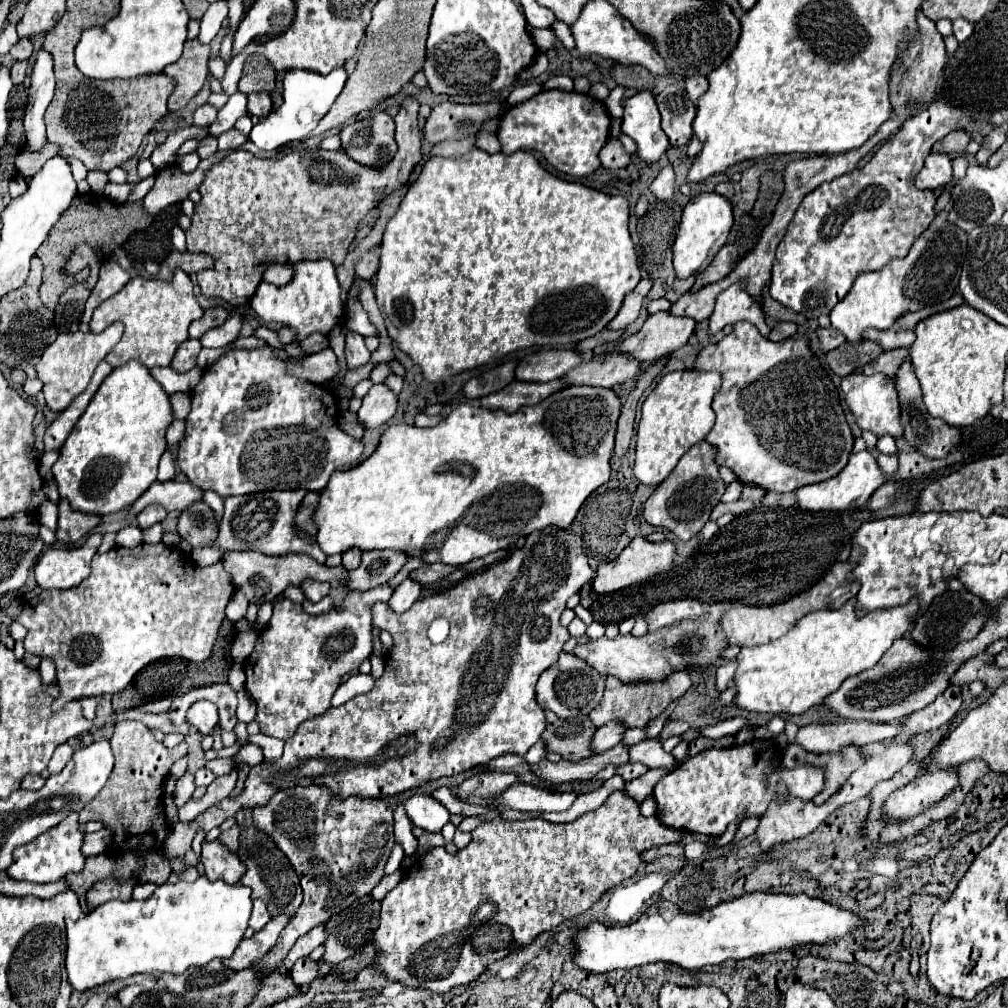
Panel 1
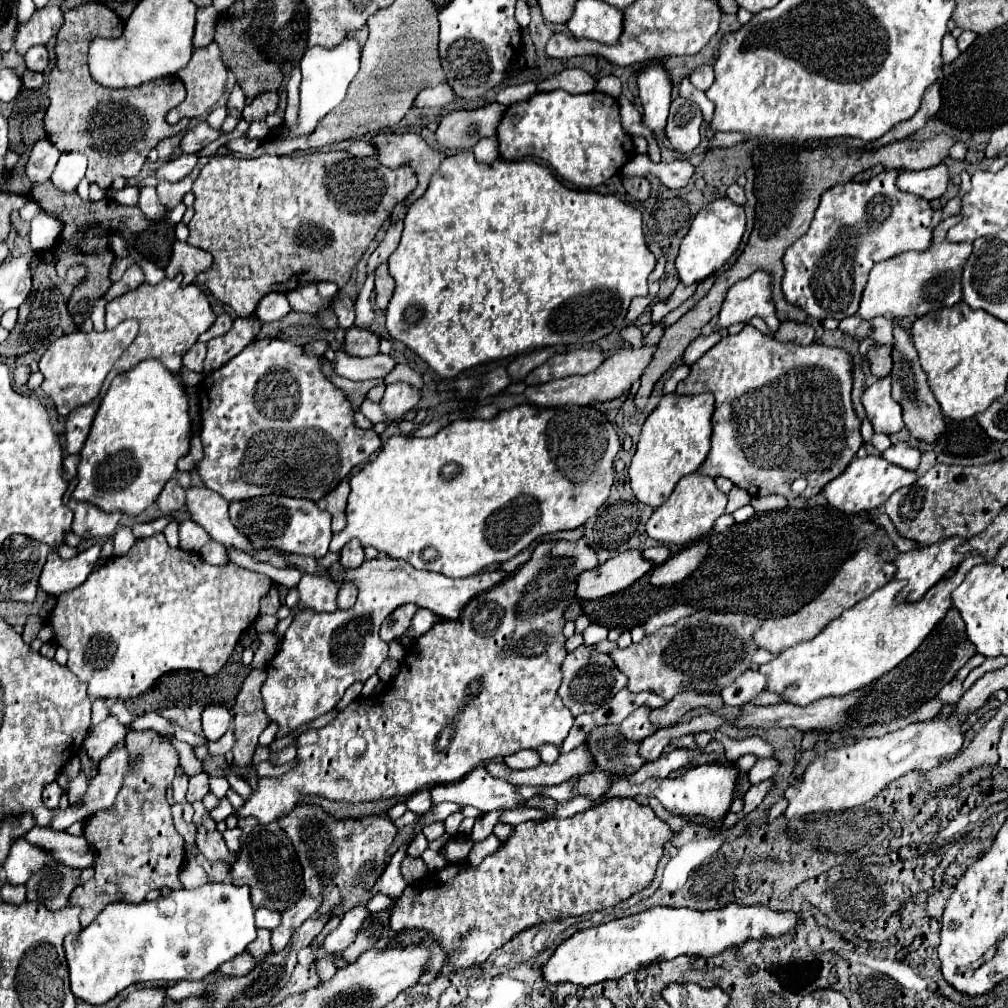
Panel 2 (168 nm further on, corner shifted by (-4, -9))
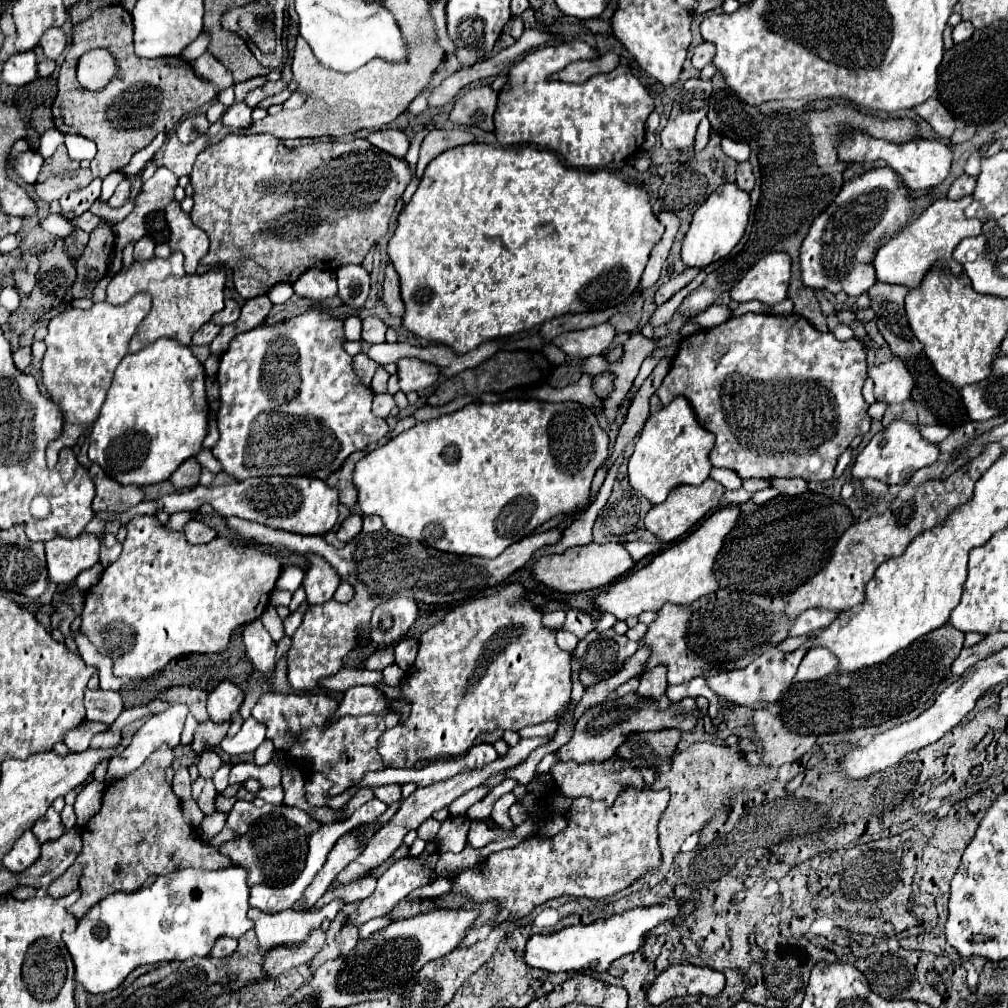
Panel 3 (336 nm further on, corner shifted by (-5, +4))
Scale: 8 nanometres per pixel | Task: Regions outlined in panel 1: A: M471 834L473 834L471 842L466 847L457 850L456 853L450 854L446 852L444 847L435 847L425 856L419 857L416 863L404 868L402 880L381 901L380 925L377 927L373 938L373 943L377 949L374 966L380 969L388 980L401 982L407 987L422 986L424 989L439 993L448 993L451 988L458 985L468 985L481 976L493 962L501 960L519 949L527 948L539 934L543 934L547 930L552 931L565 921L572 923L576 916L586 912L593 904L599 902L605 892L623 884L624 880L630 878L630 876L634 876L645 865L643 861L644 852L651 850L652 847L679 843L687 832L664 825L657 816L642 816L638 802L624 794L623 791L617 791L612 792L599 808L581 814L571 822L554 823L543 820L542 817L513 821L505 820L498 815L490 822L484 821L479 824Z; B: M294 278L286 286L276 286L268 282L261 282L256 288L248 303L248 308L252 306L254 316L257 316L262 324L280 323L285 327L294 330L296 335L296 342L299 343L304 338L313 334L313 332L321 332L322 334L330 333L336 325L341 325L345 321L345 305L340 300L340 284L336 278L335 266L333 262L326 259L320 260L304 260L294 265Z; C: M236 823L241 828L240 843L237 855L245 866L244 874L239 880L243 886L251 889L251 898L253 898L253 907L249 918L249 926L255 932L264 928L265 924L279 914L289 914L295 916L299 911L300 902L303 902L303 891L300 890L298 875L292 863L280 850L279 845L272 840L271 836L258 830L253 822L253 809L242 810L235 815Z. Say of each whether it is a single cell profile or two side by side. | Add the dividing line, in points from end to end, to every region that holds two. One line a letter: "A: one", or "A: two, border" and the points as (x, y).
A: one
B: one
C: two, border (253, 900), (256, 898), (261, 899), (271, 916)

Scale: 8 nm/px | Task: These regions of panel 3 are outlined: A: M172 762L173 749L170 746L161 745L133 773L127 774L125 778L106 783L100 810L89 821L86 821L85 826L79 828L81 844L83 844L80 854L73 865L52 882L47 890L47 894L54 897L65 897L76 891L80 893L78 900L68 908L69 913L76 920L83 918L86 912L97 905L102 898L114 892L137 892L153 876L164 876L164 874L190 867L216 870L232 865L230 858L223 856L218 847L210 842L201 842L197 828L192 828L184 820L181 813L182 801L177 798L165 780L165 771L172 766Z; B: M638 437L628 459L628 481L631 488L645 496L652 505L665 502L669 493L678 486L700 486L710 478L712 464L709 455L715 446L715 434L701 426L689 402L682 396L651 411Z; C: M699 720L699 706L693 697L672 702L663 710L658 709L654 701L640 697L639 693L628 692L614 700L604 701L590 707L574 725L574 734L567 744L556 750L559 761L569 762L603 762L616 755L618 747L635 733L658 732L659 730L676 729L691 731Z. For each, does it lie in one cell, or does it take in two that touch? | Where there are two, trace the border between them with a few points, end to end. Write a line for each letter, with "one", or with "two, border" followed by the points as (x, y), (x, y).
A: one
B: one
C: one

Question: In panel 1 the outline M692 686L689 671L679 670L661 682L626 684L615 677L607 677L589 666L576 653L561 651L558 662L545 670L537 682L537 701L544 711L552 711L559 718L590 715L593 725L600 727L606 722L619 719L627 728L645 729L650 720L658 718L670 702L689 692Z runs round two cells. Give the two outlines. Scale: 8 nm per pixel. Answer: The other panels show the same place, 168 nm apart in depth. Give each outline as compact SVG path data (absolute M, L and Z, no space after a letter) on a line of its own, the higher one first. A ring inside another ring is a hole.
M561 651L558 662L545 670L537 682L537 701L544 711L552 711L559 718L573 718L578 715L590 715L604 695L607 675L600 673L589 666L583 658L576 653Z
M679 670L669 678L661 682L641 682L636 684L626 684L615 677L607 677L606 688L598 705L590 711L595 727L600 727L606 722L619 719L624 722L627 728L645 729L650 720L658 718L668 708L670 702L678 700L689 692L692 686L689 671Z

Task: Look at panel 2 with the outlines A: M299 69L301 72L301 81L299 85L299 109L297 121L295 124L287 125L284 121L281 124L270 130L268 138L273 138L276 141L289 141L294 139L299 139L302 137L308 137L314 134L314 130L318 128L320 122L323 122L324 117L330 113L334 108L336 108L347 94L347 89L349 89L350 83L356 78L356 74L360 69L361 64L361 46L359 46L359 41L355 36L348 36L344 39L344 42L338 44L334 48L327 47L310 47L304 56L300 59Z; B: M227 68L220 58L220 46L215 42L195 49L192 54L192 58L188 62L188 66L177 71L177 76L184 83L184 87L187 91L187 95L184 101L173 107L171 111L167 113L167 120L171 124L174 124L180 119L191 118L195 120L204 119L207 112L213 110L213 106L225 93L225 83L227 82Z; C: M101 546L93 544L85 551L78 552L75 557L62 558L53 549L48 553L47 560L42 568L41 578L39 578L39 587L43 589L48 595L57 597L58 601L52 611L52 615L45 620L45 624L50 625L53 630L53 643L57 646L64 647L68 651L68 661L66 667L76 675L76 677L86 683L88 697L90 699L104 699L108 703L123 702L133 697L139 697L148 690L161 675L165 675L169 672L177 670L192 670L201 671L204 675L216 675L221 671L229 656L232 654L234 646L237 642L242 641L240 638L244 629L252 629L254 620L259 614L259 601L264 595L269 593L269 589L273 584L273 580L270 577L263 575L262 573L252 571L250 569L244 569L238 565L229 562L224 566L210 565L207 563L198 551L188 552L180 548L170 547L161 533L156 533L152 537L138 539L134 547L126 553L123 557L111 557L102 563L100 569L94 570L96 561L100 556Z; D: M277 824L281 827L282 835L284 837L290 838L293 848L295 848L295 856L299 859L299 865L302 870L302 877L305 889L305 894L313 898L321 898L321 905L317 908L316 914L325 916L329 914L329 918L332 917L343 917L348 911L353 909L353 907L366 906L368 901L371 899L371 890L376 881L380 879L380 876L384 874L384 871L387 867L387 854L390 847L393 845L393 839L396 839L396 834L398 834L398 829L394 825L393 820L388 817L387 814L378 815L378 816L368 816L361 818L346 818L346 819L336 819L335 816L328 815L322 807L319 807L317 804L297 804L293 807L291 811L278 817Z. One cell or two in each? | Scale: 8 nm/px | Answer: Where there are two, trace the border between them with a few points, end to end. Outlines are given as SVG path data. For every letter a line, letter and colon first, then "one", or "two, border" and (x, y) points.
A: one
B: one
C: two, border (93, 571), (74, 589), (68, 590), (57, 597)
D: one

